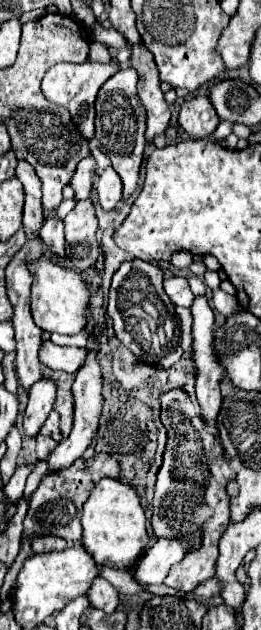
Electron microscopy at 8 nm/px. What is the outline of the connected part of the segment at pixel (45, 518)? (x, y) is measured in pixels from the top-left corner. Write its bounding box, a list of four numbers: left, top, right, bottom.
[23,454,121,542]

